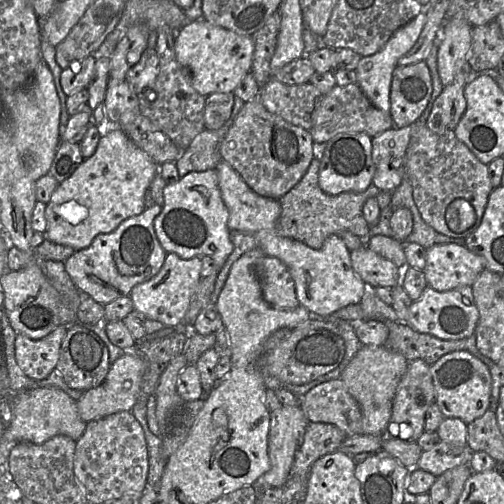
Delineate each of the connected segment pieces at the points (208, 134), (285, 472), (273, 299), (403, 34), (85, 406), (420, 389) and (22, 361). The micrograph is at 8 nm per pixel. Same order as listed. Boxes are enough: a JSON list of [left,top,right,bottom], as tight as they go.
[[175,96,244,177],[253,405,308,494],[255,256,300,309],[355,10,427,113],[76,351,145,422],[384,359,435,442],[16,325,67,380]]

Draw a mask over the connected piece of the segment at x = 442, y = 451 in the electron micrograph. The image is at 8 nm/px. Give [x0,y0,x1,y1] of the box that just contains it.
[416,441,473,477]

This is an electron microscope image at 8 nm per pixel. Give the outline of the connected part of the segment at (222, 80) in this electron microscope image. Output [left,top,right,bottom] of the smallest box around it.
[175,18,254,97]

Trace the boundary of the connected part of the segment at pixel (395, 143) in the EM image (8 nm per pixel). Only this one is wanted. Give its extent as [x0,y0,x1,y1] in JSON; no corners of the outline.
[371,126,412,192]

